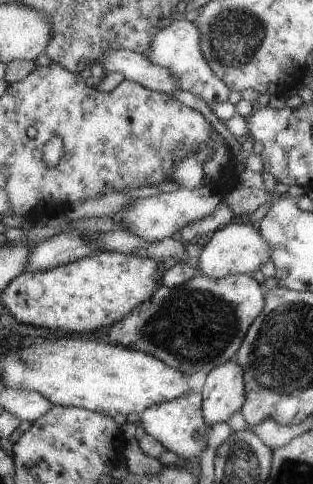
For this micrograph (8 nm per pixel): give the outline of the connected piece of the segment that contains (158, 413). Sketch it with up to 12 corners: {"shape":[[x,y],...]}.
{"shape":[[191,389],[139,415],[145,434],[197,460],[210,426]]}

